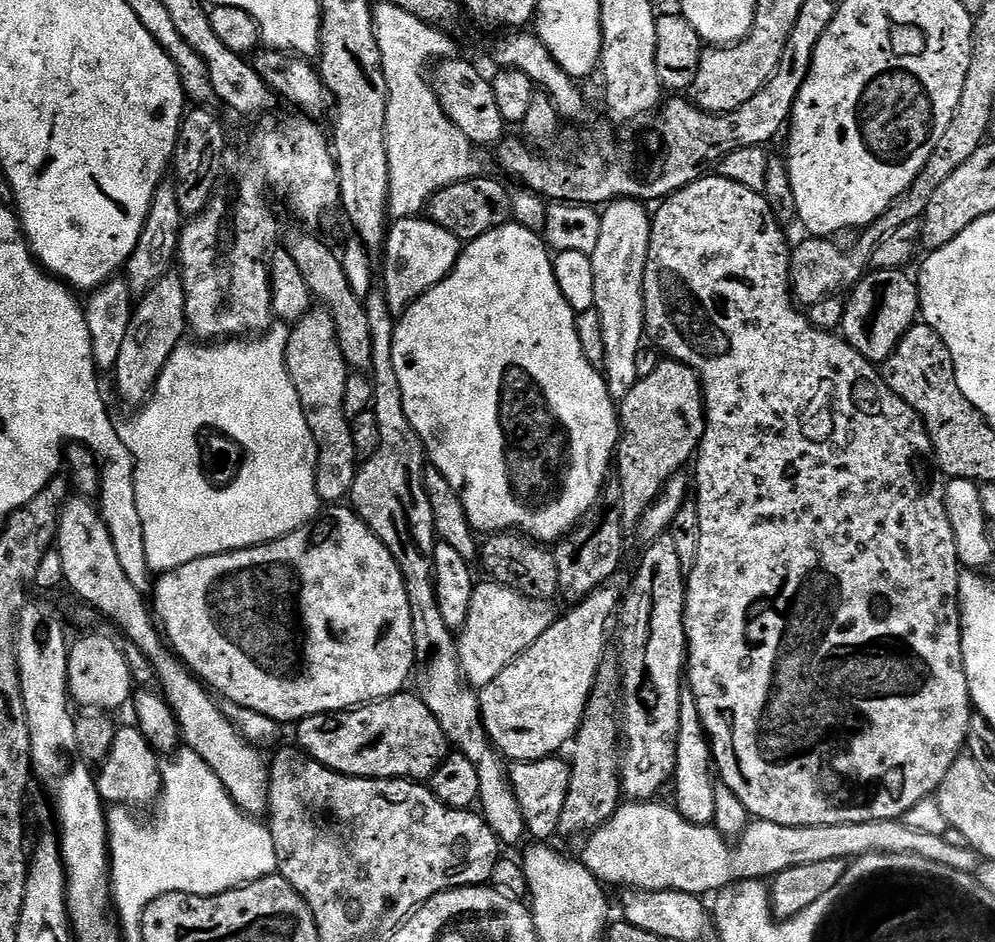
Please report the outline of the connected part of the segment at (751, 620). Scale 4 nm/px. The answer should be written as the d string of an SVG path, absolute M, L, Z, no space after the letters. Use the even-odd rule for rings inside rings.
M705 174L705 175L703 175L703 176L701 176L701 177L700 177L700 179L698 179L698 180L695 180L695 181L694 181L694 183L692 183L692 184L691 184L691 185L690 185L690 186L686 186L686 187L685 187L685 188L679 188L679 190L677 190L677 191L676 191L676 192L673 192L673 193L671 193L671 194L668 194L668 195L665 195L665 196L664 196L664 197L663 197L663 199L661 199L661 200L660 200L660 201L659 201L659 204L658 204L658 207L660 207L660 209L658 209L658 210L657 210L657 212L654 212L654 215L653 215L653 216L652 216L652 233L651 233L651 234L650 234L650 246L649 246L649 247L648 247L648 257L647 257L647 258L646 258L646 270L645 270L645 271L644 271L644 330L645 330L645 333L646 333L646 336L647 336L647 339L648 339L648 340L649 340L649 341L651 341L651 343L652 343L652 344L653 344L653 345L655 345L655 347L656 347L656 348L657 348L657 349L659 349L659 351L660 351L660 352L661 352L661 353L663 353L663 355L664 355L664 356L665 356L665 357L668 357L668 358L671 358L671 359L674 359L674 360L677 360L677 361L678 361L678 362L682 362L682 363L683 363L683 364L685 364L685 365L686 365L686 366L690 366L690 367L691 367L691 368L692 368L692 369L694 369L694 370L695 370L695 371L696 371L696 374L697 374L697 376L699 376L699 377L700 377L700 383L701 383L701 385L702 385L702 387L703 387L703 390L704 390L704 410L705 410L705 413L706 413L706 423L705 423L705 426L704 426L704 437L702 437L702 439L700 439L700 447L699 447L699 449L698 449L698 451L697 451L697 453L696 453L696 455L695 455L695 457L694 457L694 465L695 465L695 464L696 464L696 482L695 482L695 478L694 478L694 501L695 501L695 504L696 504L696 506L697 506L697 510L698 510L698 518L699 518L699 519L700 519L700 530L701 530L701 538L700 538L700 549L699 549L699 550L698 550L698 556L697 556L697 562L696 562L696 565L695 565L695 566L694 566L694 568L693 568L693 570L692 570L692 572L691 572L691 573L689 573L689 574L688 574L688 575L687 575L687 576L686 576L686 577L687 577L687 588L686 588L686 590L685 590L685 616L684 616L684 620L685 620L685 639L686 639L686 640L687 640L687 657L686 657L686 684L687 684L687 687L688 687L688 688L689 688L689 689L690 689L690 691L691 691L691 692L692 692L692 694L693 694L693 697L694 697L694 698L695 698L695 699L696 699L696 704L697 704L697 706L698 706L698 714L699 714L699 715L700 715L700 716L701 716L701 722L703 722L703 724L704 724L704 731L705 731L705 732L707 732L707 733L708 733L708 738L709 738L709 741L712 741L712 742L714 742L714 752L715 752L715 755L716 755L716 757L715 757L715 760L714 760L714 768L715 768L715 771L716 771L716 772L717 772L717 773L718 773L718 780L719 780L719 783L720 783L720 784L721 784L721 785L723 785L723 787L726 787L726 788L729 788L729 789L730 789L730 790L731 790L731 791L732 791L732 793L733 793L733 794L734 794L734 795L735 795L735 796L736 796L736 797L738 797L738 798L739 798L739 799L740 799L740 800L741 800L741 802L742 802L742 806L746 806L746 810L747 810L747 811L748 811L748 814L749 814L749 817L752 817L752 818L755 818L755 819L756 819L756 820L765 820L765 821L766 821L766 822L778 822L778 826L802 826L802 827L803 827L803 828L805 828L805 827L806 827L806 826L842 826L842 825L843 825L843 824L845 824L845 823L846 823L846 822L882 822L882 821L883 821L883 820L899 820L899 819L901 819L901 818L904 818L904 817L907 817L907 816L908 816L908 815L909 815L909 813L911 813L911 812L912 812L912 811L913 811L913 810L916 810L916 809L919 809L919 808L920 808L920 807L921 807L921 805L923 805L923 803L924 803L924 801L925 801L925 800L927 800L927 799L929 799L929 797L931 797L931 796L932 796L932 795L933 795L933 793L935 793L935 792L936 792L936 791L937 791L937 789L939 789L939 787L940 787L940 784L941 784L941 783L942 783L942 782L943 782L943 781L944 781L944 779L945 779L945 778L946 778L946 777L947 777L947 776L948 776L948 775L949 775L949 774L950 774L950 770L951 770L951 769L952 769L952 767L953 767L953 766L954 766L954 762L955 762L955 761L956 761L956 760L958 760L958 759L960 759L960 757L961 757L961 755L962 755L962 753L963 753L963 752L964 752L964 751L965 751L965 748L966 748L966 745L967 745L967 744L968 744L968 743L969 743L969 740L970 740L970 731L969 731L969 732L968 732L968 730L969 730L969 728L970 728L970 726L971 726L971 724L972 724L972 716L973 716L973 717L974 717L974 705L973 705L973 702L972 702L972 695L971 695L971 694L970 694L970 686L969 686L969 685L968 685L968 679L967 679L967 678L966 678L966 666L965 666L965 665L964 665L964 663L963 663L963 662L962 662L962 634L961 634L961 633L960 633L960 574L961 574L961 571L962 571L962 567L961 567L961 565L960 565L960 562L959 562L959 558L958 558L958 546L957 546L957 545L956 545L956 542L955 542L955 534L954 534L954 530L953 530L953 529L952 529L952 528L951 528L951 524L950 524L950 518L948 518L948 517L947 517L947 510L946 510L946 509L945 509L945 508L944 508L944 502L943 502L943 499L940 499L940 498L936 498L936 500L931 500L931 498L930 498L930 497L928 497L928 496L924 496L924 492L923 492L923 490L922 490L922 489L920 489L920 484L919 484L919 482L918 482L918 481L916 481L916 455L918 455L918 454L919 454L919 452L920 452L920 448L925 448L925 450L928 450L928 449L931 449L931 446L932 446L932 443L931 443L931 442L930 442L930 438L929 438L929 437L928 437L928 433L927 433L927 432L925 432L925 431L924 431L924 424L923 424L923 422L921 422L921 420L920 420L920 418L919 418L919 416L917 416L917 415L916 415L916 411L914 411L914 409L913 409L913 408L912 408L912 407L911 407L911 406L910 406L910 405L909 405L909 404L908 404L908 403L906 403L906 402L905 402L905 401L904 401L904 400L903 400L903 399L902 399L902 398L898 398L898 397L897 397L897 396L896 396L896 395L895 395L895 394L893 394L893 392L892 392L892 391L891 391L891 390L890 390L890 386L886 386L886 382L885 382L885 381L884 381L884 378L883 378L883 375L882 375L882 372L881 372L881 369L880 369L880 368L879 368L879 367L877 367L877 365L874 365L874 364L871 364L871 362L870 362L870 361L868 361L868 360L867 360L867 359L866 359L866 358L862 358L862 354L858 354L858 350L854 350L854 346L850 346L850 345L849 345L849 344L848 344L848 343L847 343L847 342L845 342L845 340L843 340L843 339L842 339L842 338L841 338L841 337L840 337L840 336L839 336L839 335L836 335L836 334L833 334L833 333L830 333L830 332L823 332L823 331L822 331L822 330L818 330L818 329L817 329L817 328L816 328L816 327L815 327L815 326L814 326L814 325L812 325L812 324L811 324L811 323L810 323L810 322L809 322L809 321L808 321L808 318L807 318L807 315L805 315L805 313L804 313L804 312L803 312L803 311L800 311L800 310L798 310L798 308L797 308L797 305L796 305L796 304L795 304L795 303L794 303L794 297L793 297L793 294L792 294L792 281L791 281L791 280L789 280L789 278L788 278L788 271L789 271L789 270L790 270L790 243L789 243L789 244L788 244L788 240L787 240L787 238L786 238L786 237L784 237L784 232L785 232L785 229L784 229L784 228L783 228L783 227L782 227L782 226L781 226L781 224L780 224L780 223L778 223L778 222L777 222L777 220L776 220L776 219L775 219L775 218L774 218L774 214L773 214L773 213L772 213L772 211L771 211L771 210L770 210L770 206L769 206L769 205L768 205L768 203L767 203L767 202L766 202L766 198L765 198L765 197L764 197L764 193L763 193L763 192L755 192L755 191L754 191L754 190L746 190L746 186L738 186L738 182L730 182L730 181L729 181L729 180L727 180L727 179L726 179L726 178L722 178L722 177L721 177L721 176L719 176L719 175L718 175L718 174Z

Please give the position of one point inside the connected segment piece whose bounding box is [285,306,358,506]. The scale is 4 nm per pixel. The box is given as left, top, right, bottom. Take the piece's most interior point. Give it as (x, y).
(314, 360)

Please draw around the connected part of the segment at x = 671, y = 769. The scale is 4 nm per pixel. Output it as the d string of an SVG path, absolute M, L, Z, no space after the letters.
M622 700L622 736L628 740L628 753L622 756L622 792L629 801L648 802L660 792L664 783L669 783L670 777L675 775L676 744L679 730L680 710L676 710L676 702L672 702L672 708L662 710L662 714L656 718L649 716L644 708L643 701Z

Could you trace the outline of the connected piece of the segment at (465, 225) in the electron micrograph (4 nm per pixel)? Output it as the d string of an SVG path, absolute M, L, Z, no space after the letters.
M473 178L438 190L428 199L426 216L437 224L441 233L454 234L462 242L471 242L482 238L490 230L500 228L513 219L512 192L507 183L499 184L496 180Z

